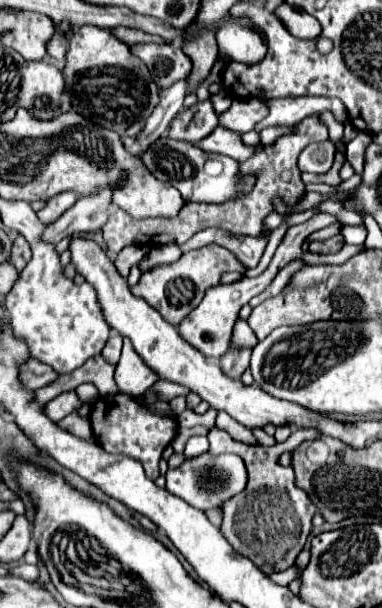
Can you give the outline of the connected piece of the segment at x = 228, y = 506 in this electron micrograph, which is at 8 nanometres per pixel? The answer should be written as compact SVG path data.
M212 428L208 432L212 456L234 452L242 456L248 468L248 484L244 492L232 496L222 504L220 530L238 554L250 558L266 574L286 570L294 564L296 556L306 544L306 538L312 528L312 516L316 512L316 506L310 502L306 492L294 484L294 472L278 464L278 456L282 452L294 450L302 440L314 440L320 436L322 432L318 432L318 428L296 428L288 440L276 442L274 446L260 446L238 442L226 430L220 428Z

